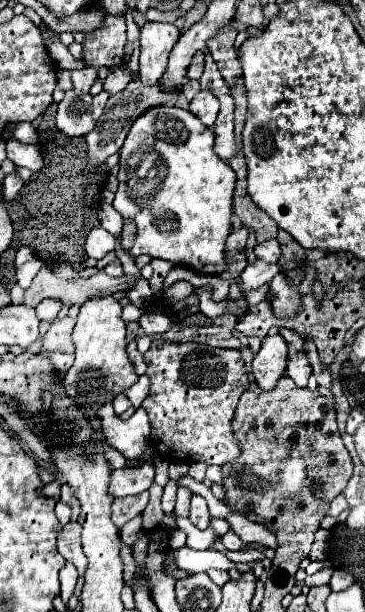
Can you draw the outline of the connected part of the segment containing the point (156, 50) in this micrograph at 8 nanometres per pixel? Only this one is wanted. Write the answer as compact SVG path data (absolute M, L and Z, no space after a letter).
M146 22L140 28L140 80L144 84L156 84L168 64L168 54L180 30L174 24Z

